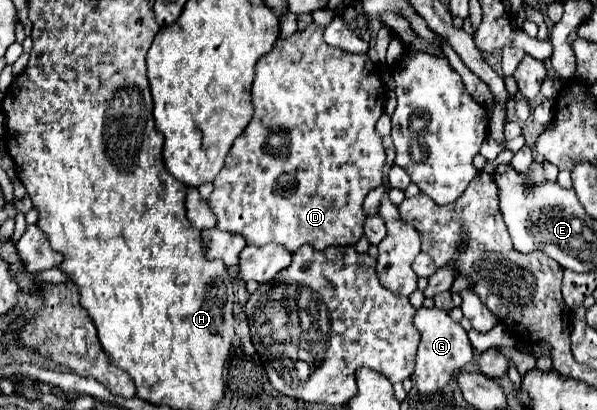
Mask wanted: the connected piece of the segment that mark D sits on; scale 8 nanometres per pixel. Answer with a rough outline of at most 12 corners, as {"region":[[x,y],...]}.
{"region":[[309,24],[257,62],[217,228],[361,238],[383,180],[367,54]]}

